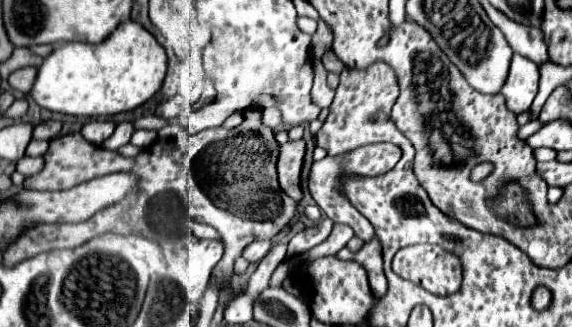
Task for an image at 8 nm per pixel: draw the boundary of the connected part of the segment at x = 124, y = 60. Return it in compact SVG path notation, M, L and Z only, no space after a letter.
M135 21L123 23L107 43L99 43L99 47L91 47L89 43L61 43L57 45L49 57L43 59L37 79L29 91L29 95L35 99L39 107L45 107L55 113L65 113L65 115L77 115L77 117L111 117L117 113L131 111L139 105L143 105L147 99L151 99L163 83L167 71L167 55L163 47L157 43L157 39L143 29Z

